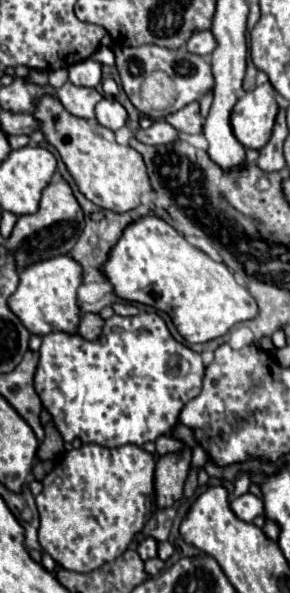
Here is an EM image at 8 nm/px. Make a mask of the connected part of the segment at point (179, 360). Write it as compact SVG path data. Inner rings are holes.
M140 313L136 317L112 315L104 321L102 337L96 341L86 341L78 333L62 331L44 335L34 383L42 405L52 413L54 425L64 441L72 443L80 439L82 443L120 447L128 443L144 445L170 431L182 407L200 393L202 379L204 365L200 355L178 343L156 313Z

